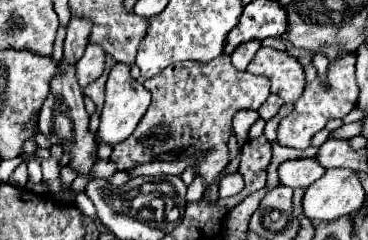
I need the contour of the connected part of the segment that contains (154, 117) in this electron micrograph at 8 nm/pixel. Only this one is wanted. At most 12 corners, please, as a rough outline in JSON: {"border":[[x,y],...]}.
{"border":[[228,56],[186,60],[146,80],[152,104],[114,146],[118,170],[208,150],[228,164],[238,108],[258,110],[266,76]]}

